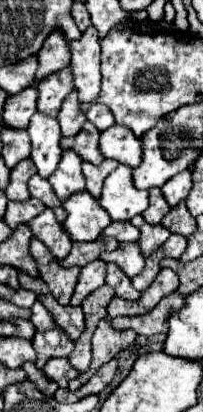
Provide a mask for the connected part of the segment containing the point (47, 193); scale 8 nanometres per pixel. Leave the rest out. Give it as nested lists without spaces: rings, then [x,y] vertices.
[[[34,174],[30,178],[30,182],[28,182],[28,190],[30,190],[32,198],[38,198],[46,208],[54,210],[54,214],[56,214],[56,218],[58,218],[60,224],[66,220],[66,210],[62,208],[62,202],[54,196],[54,190],[50,188],[48,180],[44,180],[38,174]]]

